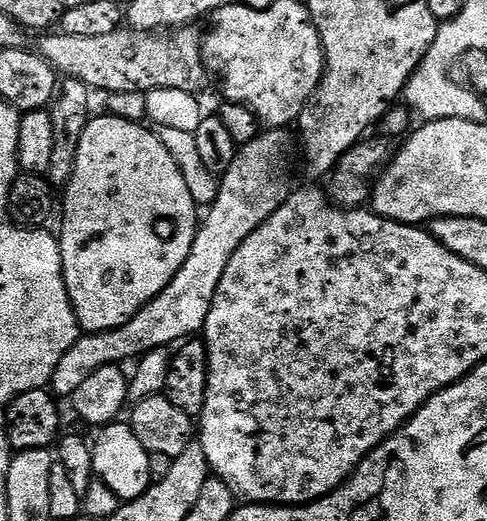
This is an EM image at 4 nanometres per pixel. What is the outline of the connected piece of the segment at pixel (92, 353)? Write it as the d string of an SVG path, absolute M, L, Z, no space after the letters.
M269 128L258 133L257 138L251 140L251 144L238 149L231 168L227 168L227 172L220 175L217 199L214 200L212 206L208 207L206 214L209 215L206 218L204 215L203 221L198 225L193 247L183 268L179 268L179 272L170 280L167 288L163 288L161 295L158 298L152 298L127 324L114 330L104 330L101 334L81 336L69 349L67 356L63 356L63 360L59 360L59 368L55 368L51 383L54 395L72 396L75 388L79 388L79 384L84 384L94 372L99 372L99 368L125 364L128 358L136 360L142 354L172 347L182 340L188 340L204 331L205 321L211 312L211 304L215 300L215 292L219 288L219 282L223 280L223 272L227 268L231 256L239 248L239 244L243 244L243 240L247 240L247 236L251 236L251 232L255 232L255 228L264 224L289 198L291 193L289 177L292 176L293 170L289 167L289 154L285 151L285 145L289 142L289 138L285 134L288 133L284 129Z

